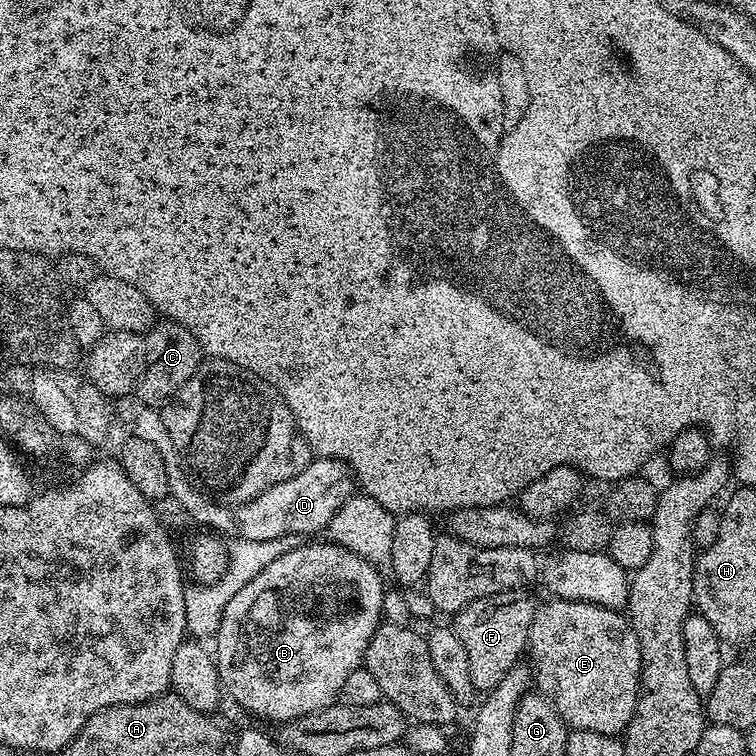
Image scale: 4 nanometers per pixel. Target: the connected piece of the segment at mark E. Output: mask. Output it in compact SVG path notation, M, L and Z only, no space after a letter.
M549 599L549 604L541 603L537 607L534 618L530 622L530 630L528 631L528 646L526 649L527 659L532 659L530 663L530 672L534 677L534 684L538 687L539 695L545 696L550 700L556 708L556 712L564 719L565 724L572 730L594 730L598 734L606 734L607 736L620 736L627 729L628 724L632 720L632 716L636 712L636 700L640 697L640 663L642 662L642 654L638 646L638 638L634 634L632 625L627 615L621 614L614 608L603 608L600 605L588 604L586 601L570 601Z

